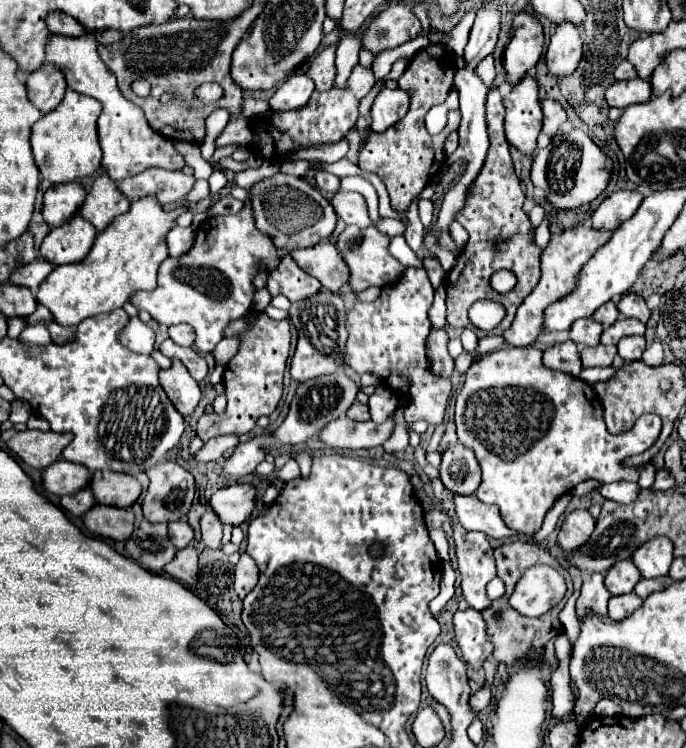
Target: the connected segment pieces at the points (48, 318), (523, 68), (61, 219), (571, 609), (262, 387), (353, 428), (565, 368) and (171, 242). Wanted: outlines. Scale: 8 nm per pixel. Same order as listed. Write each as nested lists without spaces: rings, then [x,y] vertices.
[[[39,305],[37,311],[27,317],[27,323],[29,323],[29,325],[37,325],[37,323],[45,323],[45,325],[47,325],[47,323],[51,323],[51,321],[53,321],[53,315],[49,315],[49,309],[45,309],[43,305]]]
[[[521,11],[513,19],[511,41],[503,55],[503,67],[507,81],[515,85],[529,69],[533,69],[543,51],[543,25],[527,11]]]
[[[77,183],[51,185],[43,195],[43,219],[49,227],[59,227],[67,223],[83,205],[85,189]]]
[[[577,591],[569,597],[569,601],[565,603],[565,607],[563,607],[563,611],[559,613],[559,621],[561,621],[561,625],[563,625],[563,629],[565,629],[565,635],[569,637],[569,641],[571,641],[571,645],[575,643],[575,639],[579,637],[579,621],[577,621],[577,615],[575,615],[575,599],[577,599]]]
[[[259,313],[253,329],[245,331],[245,327],[247,327],[247,317],[229,323],[229,327],[225,330],[225,337],[231,335],[241,337],[241,347],[225,369],[224,387],[227,405],[223,415],[201,415],[197,423],[199,437],[217,437],[229,433],[245,435],[257,425],[257,419],[261,415],[271,415],[281,399],[283,371],[287,365],[289,345],[291,345],[291,323],[289,319],[273,321],[265,313]]]
[[[395,413],[387,417],[385,423],[377,425],[373,421],[357,423],[349,417],[339,417],[321,431],[321,441],[333,449],[371,449],[383,445],[395,429]]]
[[[565,341],[563,345],[553,345],[543,353],[543,363],[549,369],[557,369],[563,373],[569,373],[573,377],[579,377],[581,373],[581,359],[579,349],[573,341]]]
[[[175,225],[169,233],[167,233],[167,247],[169,247],[169,255],[171,257],[179,257],[181,253],[187,253],[191,249],[195,241],[195,227],[179,227]]]

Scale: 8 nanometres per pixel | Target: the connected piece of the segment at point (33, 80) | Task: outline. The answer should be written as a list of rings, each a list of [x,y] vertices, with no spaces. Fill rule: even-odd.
[[[41,65],[37,71],[33,71],[27,79],[27,93],[29,101],[41,111],[49,113],[53,107],[57,107],[65,95],[67,81],[61,69],[55,65]]]

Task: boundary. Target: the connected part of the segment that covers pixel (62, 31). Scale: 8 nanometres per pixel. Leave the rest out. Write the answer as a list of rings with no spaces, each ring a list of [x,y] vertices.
[[[49,13],[49,17],[47,17],[47,25],[49,25],[51,33],[55,33],[55,35],[81,37],[81,35],[85,33],[83,25],[77,23],[73,17],[65,15],[65,13]]]

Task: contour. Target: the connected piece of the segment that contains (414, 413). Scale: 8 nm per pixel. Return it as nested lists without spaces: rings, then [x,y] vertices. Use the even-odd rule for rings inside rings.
[[[407,267],[401,281],[383,287],[377,301],[355,303],[345,321],[349,333],[345,343],[345,365],[349,365],[359,375],[373,373],[383,379],[383,385],[401,397],[407,423],[419,419],[425,419],[431,425],[441,423],[447,401],[451,397],[451,377],[435,375],[427,357],[431,303],[433,287],[425,269]]]

